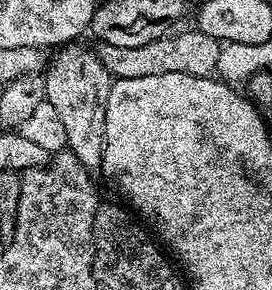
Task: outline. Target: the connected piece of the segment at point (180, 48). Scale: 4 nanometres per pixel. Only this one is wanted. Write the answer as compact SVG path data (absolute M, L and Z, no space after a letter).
M200 30L181 32L178 36L162 34L152 40L145 40L143 46L111 46L98 43L95 53L99 62L113 78L151 78L151 74L191 74L192 76L213 76L217 71L222 41L211 38Z

